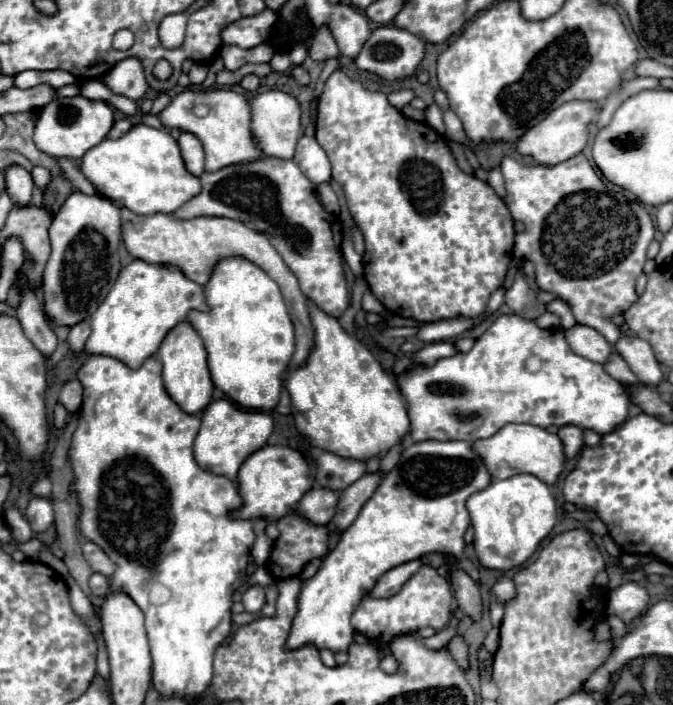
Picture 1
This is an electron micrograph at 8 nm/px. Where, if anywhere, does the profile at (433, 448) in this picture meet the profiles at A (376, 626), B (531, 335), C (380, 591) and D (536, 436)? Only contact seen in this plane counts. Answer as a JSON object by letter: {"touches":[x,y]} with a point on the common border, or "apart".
{"A":{"touches":[354,611]},"B":{"touches":[440,440]},"C":{"touches":[390,569]},"D":{"touches":[481,460]}}

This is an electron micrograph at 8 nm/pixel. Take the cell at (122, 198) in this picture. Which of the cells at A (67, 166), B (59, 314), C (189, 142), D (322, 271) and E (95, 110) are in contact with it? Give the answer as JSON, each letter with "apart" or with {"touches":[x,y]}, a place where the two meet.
{"A":{"touches":[87,178]},"B":{"touches":[110,200]},"C":{"touches":[183,160]},"D":{"touches":[193,196]},"E":{"touches":[91,148]}}

